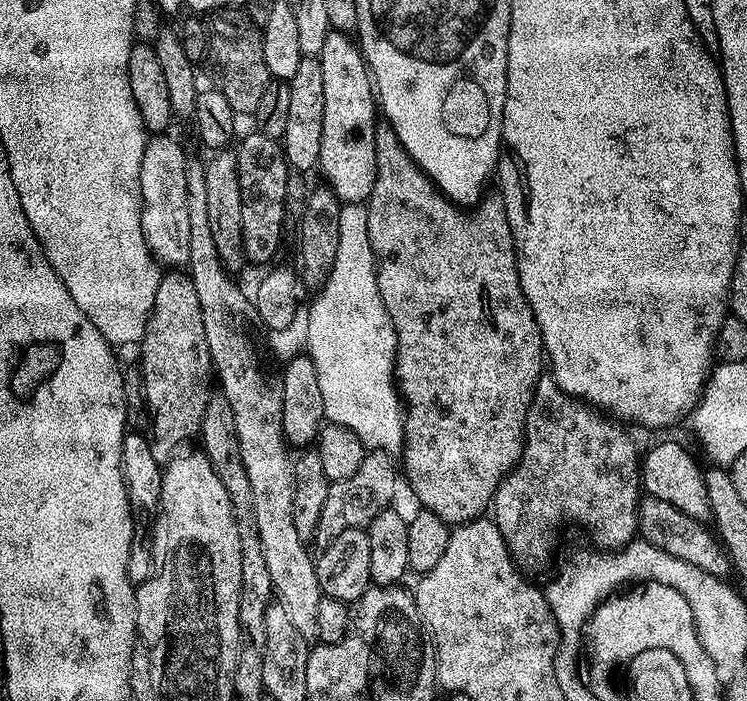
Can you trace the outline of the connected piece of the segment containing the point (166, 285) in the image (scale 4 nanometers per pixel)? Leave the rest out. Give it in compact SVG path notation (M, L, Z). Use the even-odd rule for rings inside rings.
M168 270L158 282L158 294L154 294L154 306L148 316L144 338L138 345L140 351L139 375L144 381L144 397L150 417L150 439L154 458L167 461L181 447L183 440L195 437L206 410L206 402L214 388L214 373L210 350L206 346L206 326L202 326L202 306L198 306L198 293L187 271Z

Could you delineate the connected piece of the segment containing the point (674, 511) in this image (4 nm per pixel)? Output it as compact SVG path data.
M649 495L639 501L638 532L647 544L658 546L658 550L666 550L666 554L674 554L674 558L682 558L710 574L727 577L727 572L730 572L728 553L717 533L708 527L705 521L690 518L690 514L682 514L682 510L678 510L678 506L670 506L670 502L662 502Z

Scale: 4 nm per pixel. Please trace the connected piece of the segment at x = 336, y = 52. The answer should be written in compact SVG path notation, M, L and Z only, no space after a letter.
M330 30L318 57L322 66L322 99L326 106L322 110L322 150L319 171L324 171L327 187L331 188L341 202L359 204L367 201L376 181L376 143L374 134L378 123L378 97L374 81L368 71L368 62L357 41L347 32Z

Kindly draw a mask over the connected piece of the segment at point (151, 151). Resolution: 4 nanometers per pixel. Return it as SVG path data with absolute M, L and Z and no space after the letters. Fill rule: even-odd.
M152 134L144 141L144 149L142 150L142 166L139 170L139 184L140 184L140 198L141 198L141 211L140 211L140 225L143 226L144 237L147 238L148 248L151 249L153 257L161 263L166 262L168 266L182 266L187 263L190 250L190 214L187 213L186 205L186 170L188 169L190 160L189 157L184 157L184 148L175 140L174 137L168 136L169 134Z

